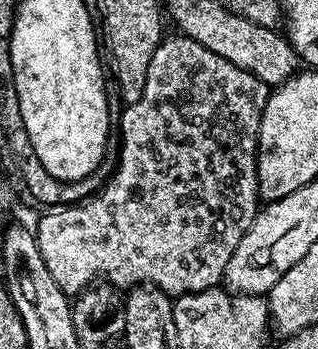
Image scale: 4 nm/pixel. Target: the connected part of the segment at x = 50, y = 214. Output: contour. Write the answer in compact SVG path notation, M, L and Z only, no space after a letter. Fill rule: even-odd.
M178 32L172 35L172 38L171 35L164 37L157 52L153 52L153 60L149 60L149 76L145 76L145 92L141 92L141 100L130 103L126 107L123 119L120 122L118 119L119 165L116 166L111 179L98 191L97 196L64 205L62 208L48 209L47 215L39 222L39 230L34 231L35 239L41 248L41 256L45 256L45 268L49 268L53 280L57 280L59 287L69 296L80 294L96 280L110 282L112 286L120 288L134 288L144 284L156 286L158 290L164 290L172 296L218 287L224 281L229 258L233 256L234 249L261 209L257 155L259 129L263 123L269 88L261 80L257 80L257 76L245 72L245 68L237 68L229 60L217 56L217 52L209 52L209 48L197 44L197 40L185 38Z

